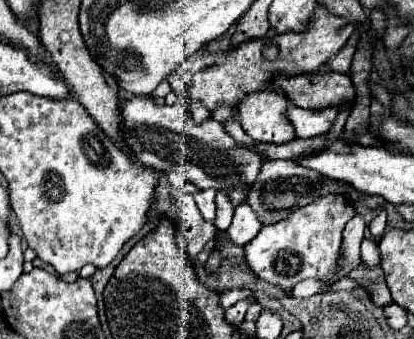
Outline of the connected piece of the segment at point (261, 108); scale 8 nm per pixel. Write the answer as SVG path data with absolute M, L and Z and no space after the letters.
M274 89L248 93L236 107L236 115L240 119L242 129L254 141L270 141L270 143L286 143L294 139L294 129L286 119L284 111L288 107L288 99Z

